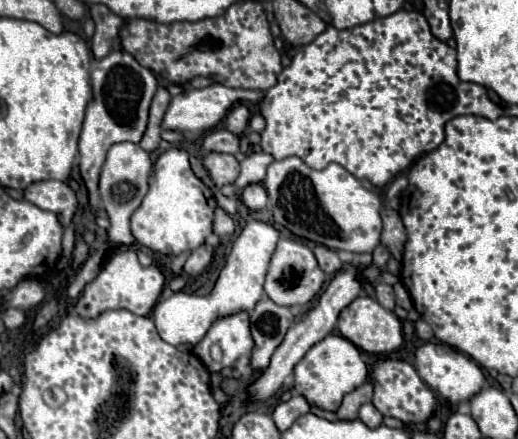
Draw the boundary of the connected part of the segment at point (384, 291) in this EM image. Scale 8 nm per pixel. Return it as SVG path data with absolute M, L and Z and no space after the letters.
M379 282L375 286L375 296L377 296L377 300L379 300L379 304L383 308L387 308L387 310L393 310L395 308L395 294L393 294L393 288L389 284Z

